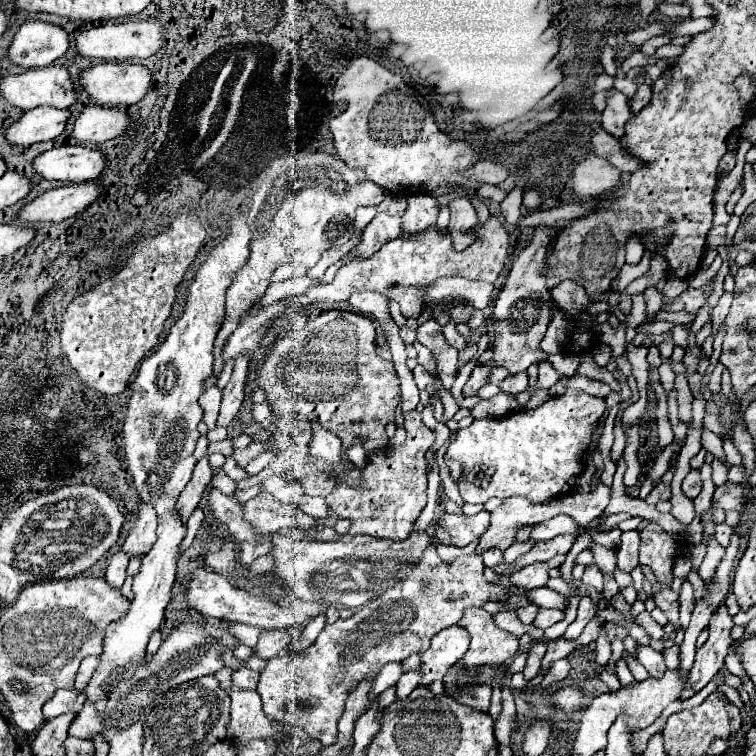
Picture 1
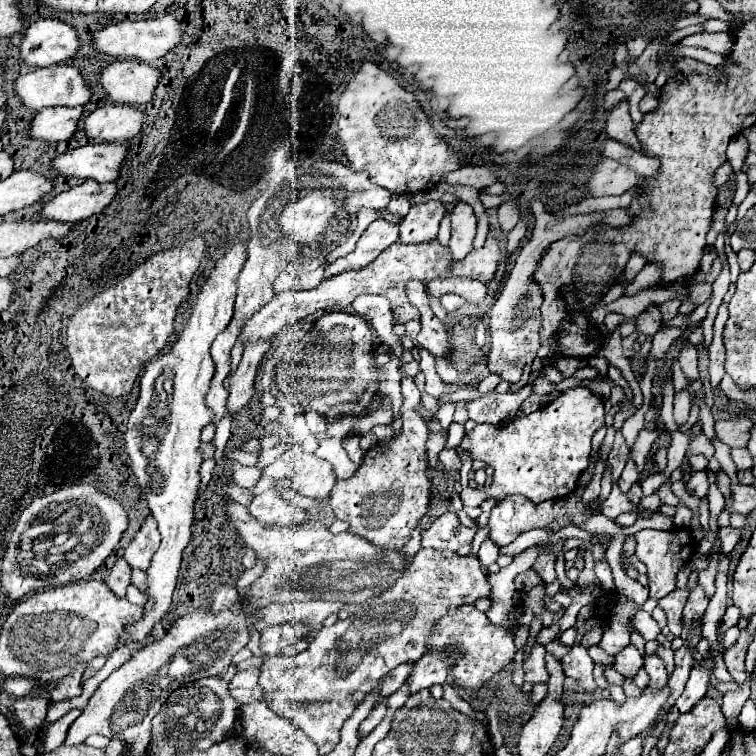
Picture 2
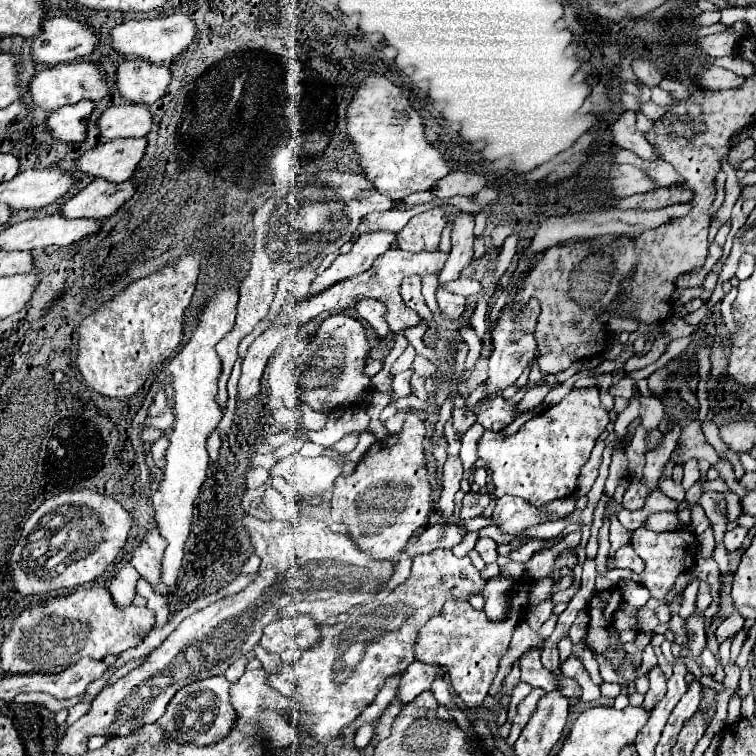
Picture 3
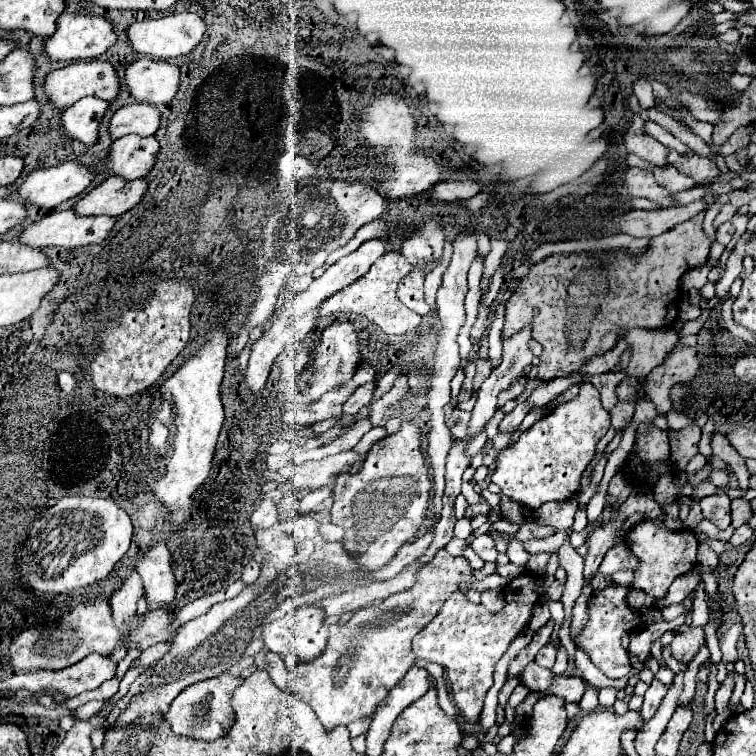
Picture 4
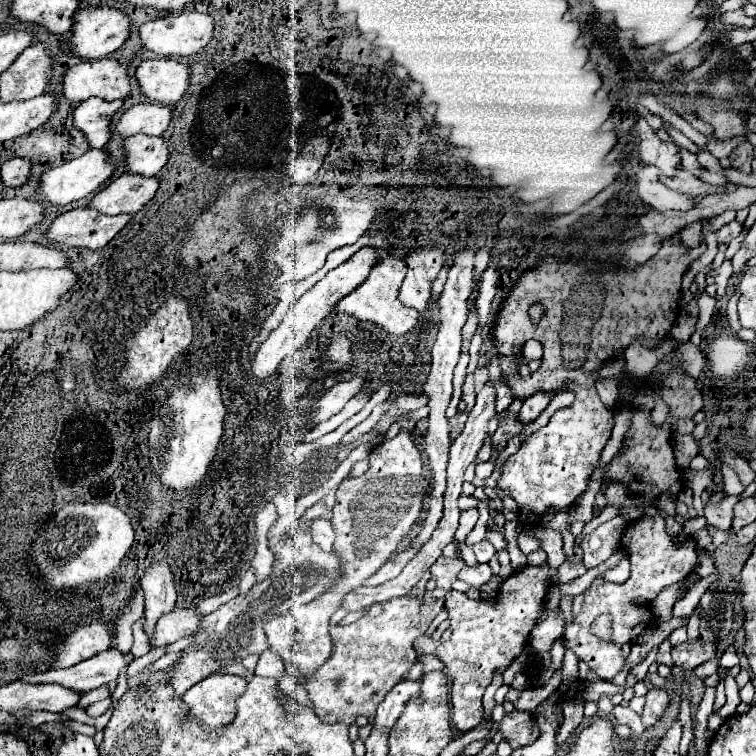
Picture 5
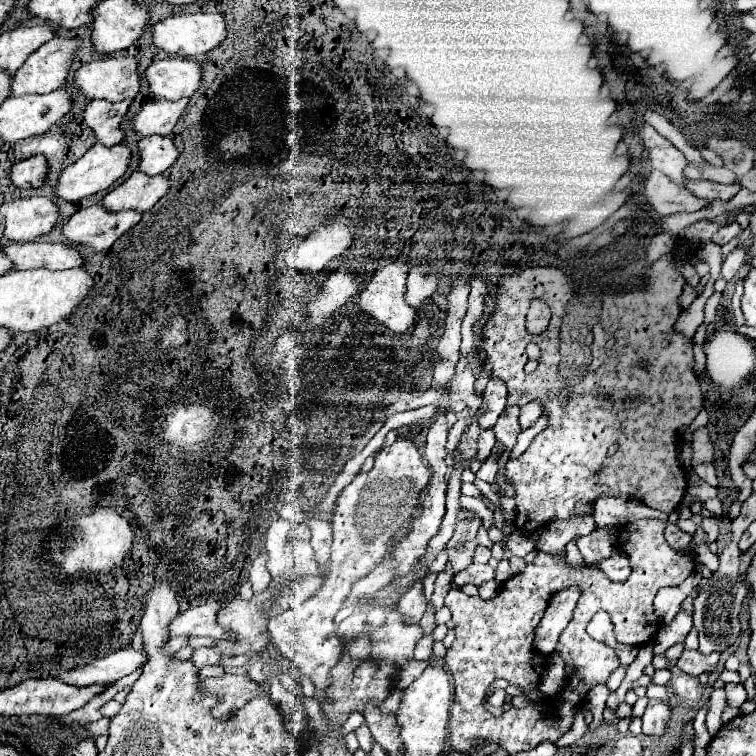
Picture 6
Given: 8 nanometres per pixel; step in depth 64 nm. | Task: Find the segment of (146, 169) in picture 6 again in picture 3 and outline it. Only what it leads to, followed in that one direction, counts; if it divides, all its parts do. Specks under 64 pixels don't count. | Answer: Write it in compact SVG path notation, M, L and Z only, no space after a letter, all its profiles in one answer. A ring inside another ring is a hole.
M118 138L80 154L76 168L96 178L124 182L132 178L148 148L148 138Z

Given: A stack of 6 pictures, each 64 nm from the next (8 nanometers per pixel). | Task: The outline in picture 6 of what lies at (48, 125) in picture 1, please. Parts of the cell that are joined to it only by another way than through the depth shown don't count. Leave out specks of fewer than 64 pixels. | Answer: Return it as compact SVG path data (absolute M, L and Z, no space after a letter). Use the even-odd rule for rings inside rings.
M90 100L84 110L84 122L94 130L96 138L106 144L114 146L124 140L122 120L130 108L132 100L122 102L108 102L108 100Z

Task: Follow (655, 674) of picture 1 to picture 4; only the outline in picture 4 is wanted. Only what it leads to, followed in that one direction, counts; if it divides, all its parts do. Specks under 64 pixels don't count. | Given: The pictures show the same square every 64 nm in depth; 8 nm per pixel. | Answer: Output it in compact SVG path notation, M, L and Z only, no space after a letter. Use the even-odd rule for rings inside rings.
M652 680L650 688L648 688L646 694L644 694L644 706L642 706L642 710L640 710L640 716L644 716L644 722L648 722L648 720L656 714L658 706L660 706L660 700L666 696L666 690L668 690L668 688L666 688L662 682Z

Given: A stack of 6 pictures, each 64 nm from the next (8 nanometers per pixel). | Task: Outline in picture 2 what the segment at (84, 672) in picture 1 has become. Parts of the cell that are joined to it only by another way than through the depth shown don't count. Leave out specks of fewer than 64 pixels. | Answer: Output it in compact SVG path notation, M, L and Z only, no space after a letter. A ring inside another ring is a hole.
M98 656L87 663L87 668L83 676L82 687L84 682L94 676L106 663L108 656Z

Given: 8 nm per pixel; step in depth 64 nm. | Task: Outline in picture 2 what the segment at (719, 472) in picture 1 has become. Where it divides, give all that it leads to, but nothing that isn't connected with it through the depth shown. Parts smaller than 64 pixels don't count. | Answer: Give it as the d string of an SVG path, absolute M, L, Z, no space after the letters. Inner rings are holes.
M718 472L718 474L716 474L716 484L718 484L720 492L722 492L724 498L726 498L726 506L724 506L724 510L730 512L730 494L732 494L732 490L730 490L730 478L728 478L724 472Z

